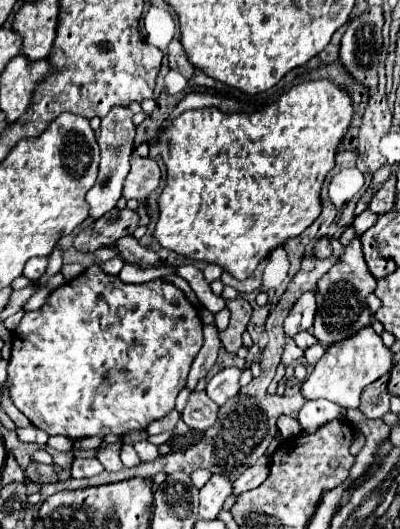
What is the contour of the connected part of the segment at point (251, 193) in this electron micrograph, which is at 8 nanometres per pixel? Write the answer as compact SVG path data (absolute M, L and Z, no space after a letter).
M329 79L307 81L301 85L295 85L287 93L283 93L275 103L271 103L255 113L225 113L217 107L203 107L197 111L181 113L177 119L173 119L173 123L165 129L163 137L155 143L167 165L167 185L159 197L159 221L157 221L157 229L155 229L157 241L163 247L173 249L189 259L217 263L223 269L227 269L233 277L247 279L255 271L255 267L259 265L261 259L265 259L275 247L283 245L287 239L301 235L321 215L321 187L323 187L325 175L335 167L335 153L337 153L337 147L343 141L343 137L347 135L351 117L353 117L353 101L351 101L349 91Z

